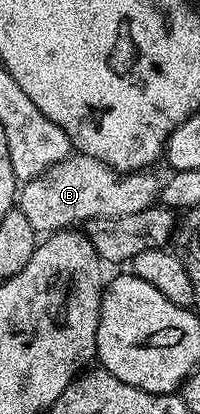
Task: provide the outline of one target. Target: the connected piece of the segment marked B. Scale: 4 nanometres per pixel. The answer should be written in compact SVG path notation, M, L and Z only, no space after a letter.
M73 152L64 161L59 161L54 167L50 167L42 175L38 175L34 179L23 182L18 189L18 207L22 211L22 215L26 215L26 220L30 222L30 227L36 229L37 234L47 235L49 233L56 233L60 229L67 229L69 227L76 227L79 223L87 223L92 217L117 217L118 215L134 215L134 211L146 211L152 205L157 204L158 198L162 193L161 178L156 178L152 171L133 171L130 173L117 173L116 170L111 169L106 163L102 163L98 159L94 159L85 153Z

